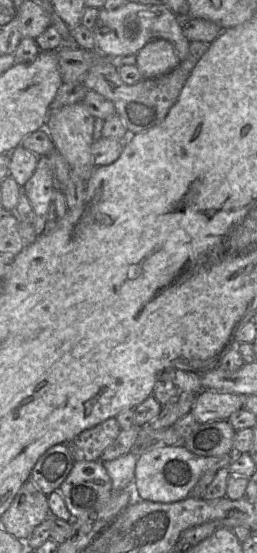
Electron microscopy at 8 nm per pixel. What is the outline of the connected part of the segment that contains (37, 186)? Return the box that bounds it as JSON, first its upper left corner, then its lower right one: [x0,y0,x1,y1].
[22,156,55,236]

